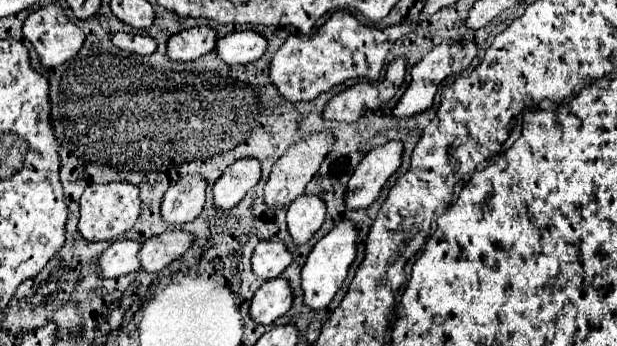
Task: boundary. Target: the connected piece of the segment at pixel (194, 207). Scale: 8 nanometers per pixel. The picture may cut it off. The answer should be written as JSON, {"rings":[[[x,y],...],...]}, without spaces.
{"rings":[[[186,175],[178,179],[164,195],[162,219],[170,225],[194,221],[206,203],[206,185],[202,175]]]}

